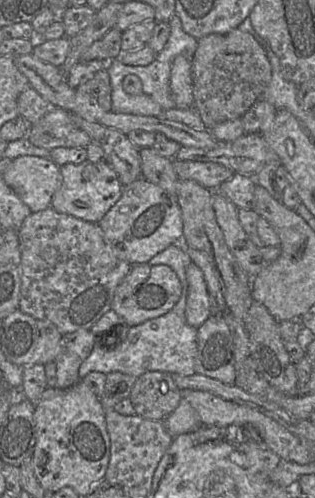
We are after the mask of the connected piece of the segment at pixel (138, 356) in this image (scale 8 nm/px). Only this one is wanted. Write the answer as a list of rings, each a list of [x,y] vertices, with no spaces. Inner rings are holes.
[[[174,244],[155,255],[148,262],[149,265],[167,265],[176,273],[182,286],[180,299],[170,311],[162,316],[149,319],[132,327],[122,326],[125,332],[122,332],[119,340],[111,347],[103,347],[100,344],[100,338],[95,337],[90,355],[79,367],[78,376],[80,380],[90,372],[95,371],[104,374],[121,372],[135,378],[152,371],[182,376],[195,374],[197,329],[187,324],[184,315],[188,290],[186,268],[191,262],[191,258]]]

